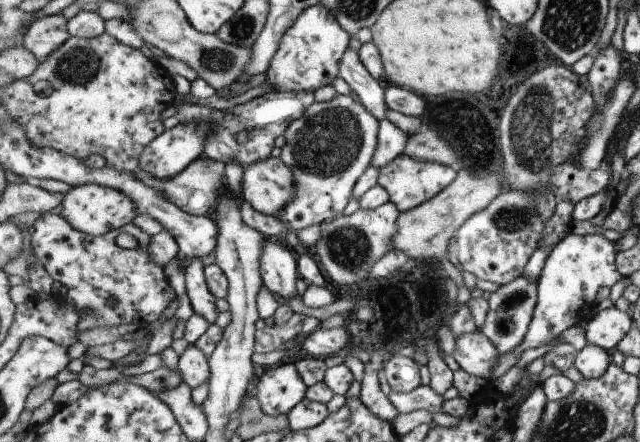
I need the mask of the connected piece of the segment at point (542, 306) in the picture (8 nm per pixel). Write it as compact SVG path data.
M569 233L554 246L538 280L539 297L536 310L524 342L516 351L501 355L493 379L502 378L528 348L550 344L564 330L590 319L597 312L598 292L602 286L614 286L624 276L617 267L618 250L615 242L602 234L576 235Z

